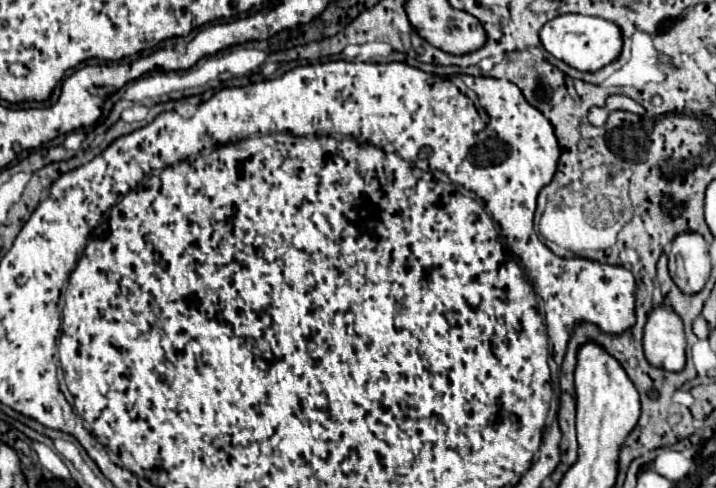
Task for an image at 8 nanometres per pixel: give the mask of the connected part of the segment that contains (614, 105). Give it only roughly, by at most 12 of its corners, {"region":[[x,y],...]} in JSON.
{"region":[[610,96],[608,110],[644,114],[644,108],[626,96]]}

